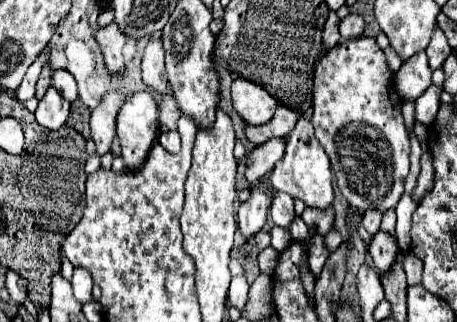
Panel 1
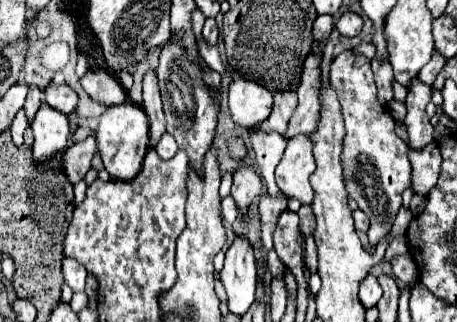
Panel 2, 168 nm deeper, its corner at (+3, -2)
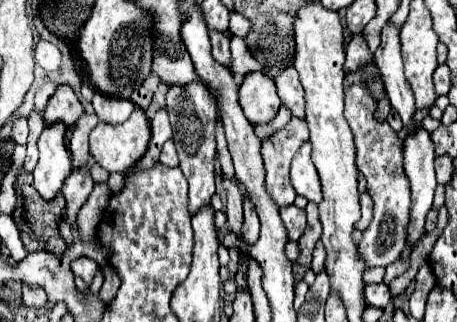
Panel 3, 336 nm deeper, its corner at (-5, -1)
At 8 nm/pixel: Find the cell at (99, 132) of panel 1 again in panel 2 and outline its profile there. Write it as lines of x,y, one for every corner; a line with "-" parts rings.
94,136
86,138
80,144
72,144
70,148
64,150
62,170
64,170
70,184
78,184
86,176
86,172
90,170
90,160
92,160
94,152
96,152

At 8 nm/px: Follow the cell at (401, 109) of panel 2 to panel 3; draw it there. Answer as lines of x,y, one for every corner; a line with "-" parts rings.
388,21
380,31
380,47
374,51
374,61
382,73
384,87
394,111
402,117
404,127
408,127
408,131
414,133
416,131
416,127
412,125
412,117
416,111
414,95
412,89
408,87
408,81
404,79
400,35
398,35
398,27
392,21

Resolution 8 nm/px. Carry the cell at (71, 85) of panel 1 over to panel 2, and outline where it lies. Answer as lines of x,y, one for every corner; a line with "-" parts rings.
50,84
44,90
44,102
50,108
62,112
62,114
70,114
70,112
74,112
74,108
78,104
78,94
70,86
66,86
66,84
60,84
60,86

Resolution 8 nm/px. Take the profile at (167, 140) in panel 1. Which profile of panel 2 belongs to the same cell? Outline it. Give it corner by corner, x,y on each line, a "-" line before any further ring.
164,134
162,136
162,140
156,144
156,148
154,148
156,152
158,152
158,156
162,158
162,160
168,160
168,158
172,158
174,154
176,154
176,142
172,140
172,136
168,136
168,134

